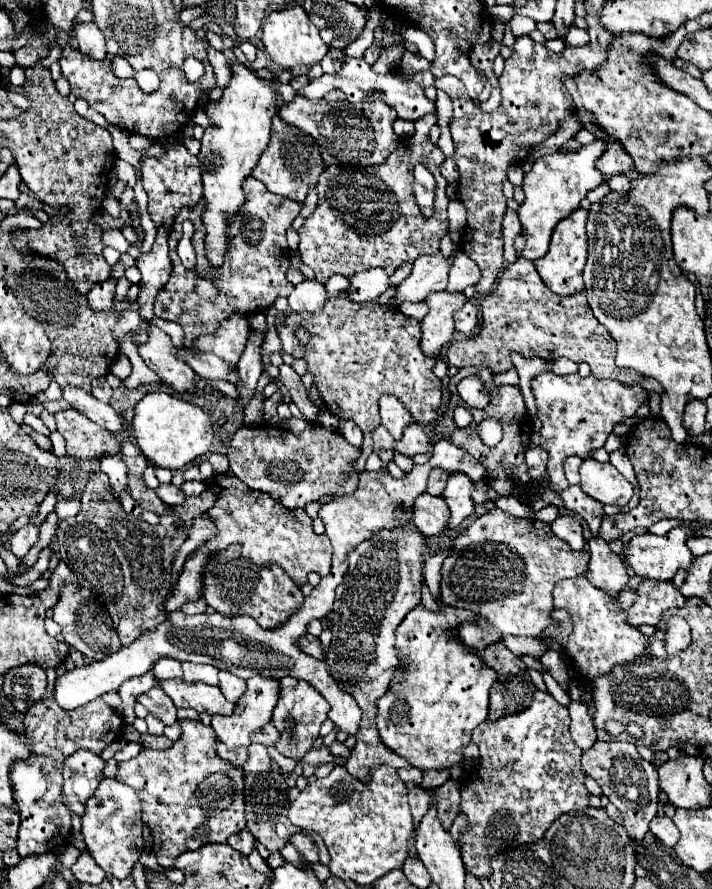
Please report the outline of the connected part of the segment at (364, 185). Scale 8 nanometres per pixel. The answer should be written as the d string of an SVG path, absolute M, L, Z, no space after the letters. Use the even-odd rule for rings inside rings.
M403 141L381 165L325 167L317 183L317 209L299 229L301 261L315 271L317 281L325 283L333 273L351 277L357 271L373 267L383 267L389 275L393 275L403 263L413 263L423 253L439 253L439 241L447 235L449 225L447 205L450 199L445 195L447 181L439 171L443 161L445 155L431 141L417 145ZM415 163L425 165L437 179L435 215L431 219L423 219L411 195L411 171Z

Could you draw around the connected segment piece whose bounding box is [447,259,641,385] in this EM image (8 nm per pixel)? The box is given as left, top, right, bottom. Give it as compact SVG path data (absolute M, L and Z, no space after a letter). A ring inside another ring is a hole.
M517 259L501 271L499 283L481 301L481 311L483 327L479 335L455 341L447 347L447 361L459 369L467 365L483 365L491 367L495 375L505 373L513 369L511 355L521 353L523 357L539 357L543 361L565 357L575 363L587 363L595 377L613 379L623 385L635 385L641 381L635 371L619 369L615 365L615 341L591 313L585 293L559 297L547 291L533 263L527 259Z

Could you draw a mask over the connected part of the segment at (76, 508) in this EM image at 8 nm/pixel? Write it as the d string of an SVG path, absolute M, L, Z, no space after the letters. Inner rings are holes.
M77 499L57 501L55 513L60 519L74 517L81 510L81 502ZM73 509L73 511L71 511Z

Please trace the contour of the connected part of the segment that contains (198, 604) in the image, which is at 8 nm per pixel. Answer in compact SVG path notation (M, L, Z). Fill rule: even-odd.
M199 599L197 601L190 601L185 603L181 607L181 611L188 615L196 615L201 614L206 611L207 604L205 603L204 599Z

